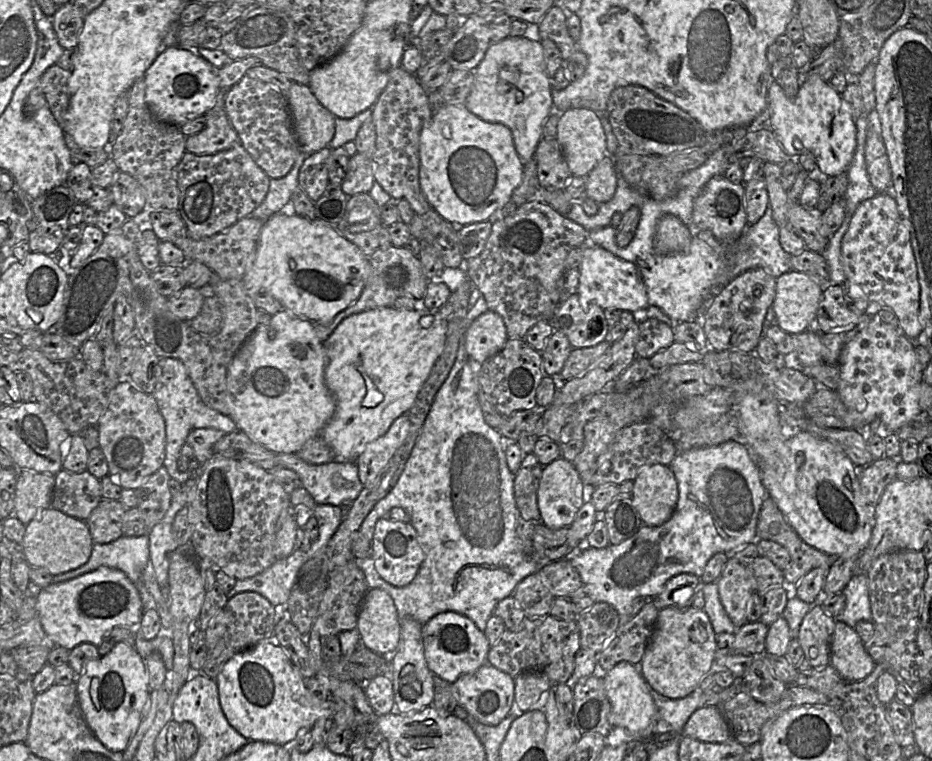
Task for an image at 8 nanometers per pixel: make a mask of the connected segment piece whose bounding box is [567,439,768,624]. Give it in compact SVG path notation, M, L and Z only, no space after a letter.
M740 439L680 452L670 464L670 469L677 481L679 498L674 513L667 522L657 527L643 525L636 534L618 545L609 544L605 548L597 549L584 544L576 553L567 557L594 602L611 605L618 612L621 624L633 618L631 607L635 598L656 597L672 577L681 573L701 578L707 562L716 553L731 554L757 539L758 516L768 493L762 483L756 460Z

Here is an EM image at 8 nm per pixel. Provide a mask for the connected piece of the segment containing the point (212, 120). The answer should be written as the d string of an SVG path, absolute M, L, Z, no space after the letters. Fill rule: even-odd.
M219 89L216 102L206 115L206 125L198 134L186 137L186 151L210 155L241 144L225 111L225 98L230 89Z

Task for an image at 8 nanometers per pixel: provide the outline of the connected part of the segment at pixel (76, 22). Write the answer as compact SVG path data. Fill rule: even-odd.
M73 2L59 6L52 16L52 23L63 49L75 48L83 29L85 14Z

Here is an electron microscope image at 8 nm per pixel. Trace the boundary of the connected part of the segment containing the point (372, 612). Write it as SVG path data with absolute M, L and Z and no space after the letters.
M369 589L358 613L357 630L363 646L383 656L388 663L391 663L391 655L397 650L400 643L401 631L397 609L387 592L381 589Z

